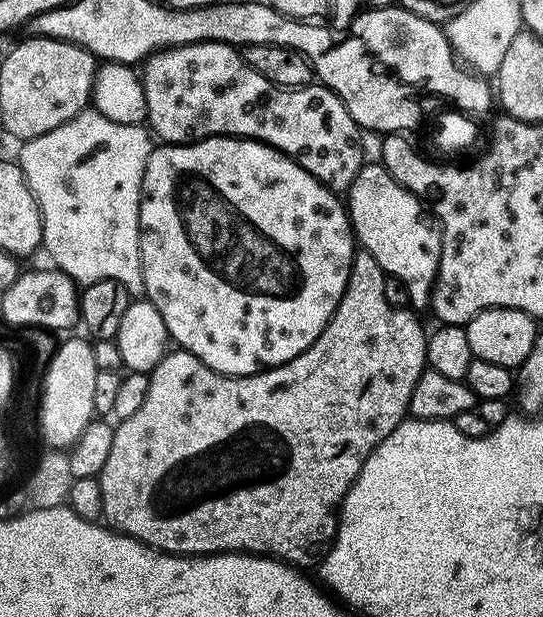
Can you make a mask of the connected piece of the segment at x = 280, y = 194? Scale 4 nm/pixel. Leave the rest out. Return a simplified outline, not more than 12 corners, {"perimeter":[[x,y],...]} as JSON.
{"perimeter":[[255,139],[151,150],[145,298],[233,379],[346,295],[342,203]]}

